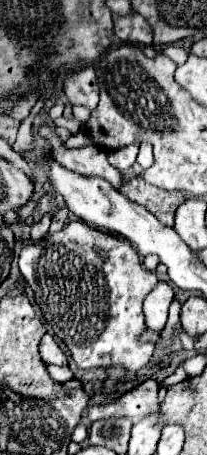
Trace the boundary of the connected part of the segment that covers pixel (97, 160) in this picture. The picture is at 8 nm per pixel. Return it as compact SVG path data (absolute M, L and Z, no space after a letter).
M44 126L40 130L40 134L50 140L52 148L54 148L54 160L58 164L62 164L64 168L68 168L72 172L80 172L84 176L102 176L114 188L122 186L122 174L108 162L104 150L100 150L96 146L84 146L84 148L70 150L62 142L56 140L56 132L52 132L48 126Z

